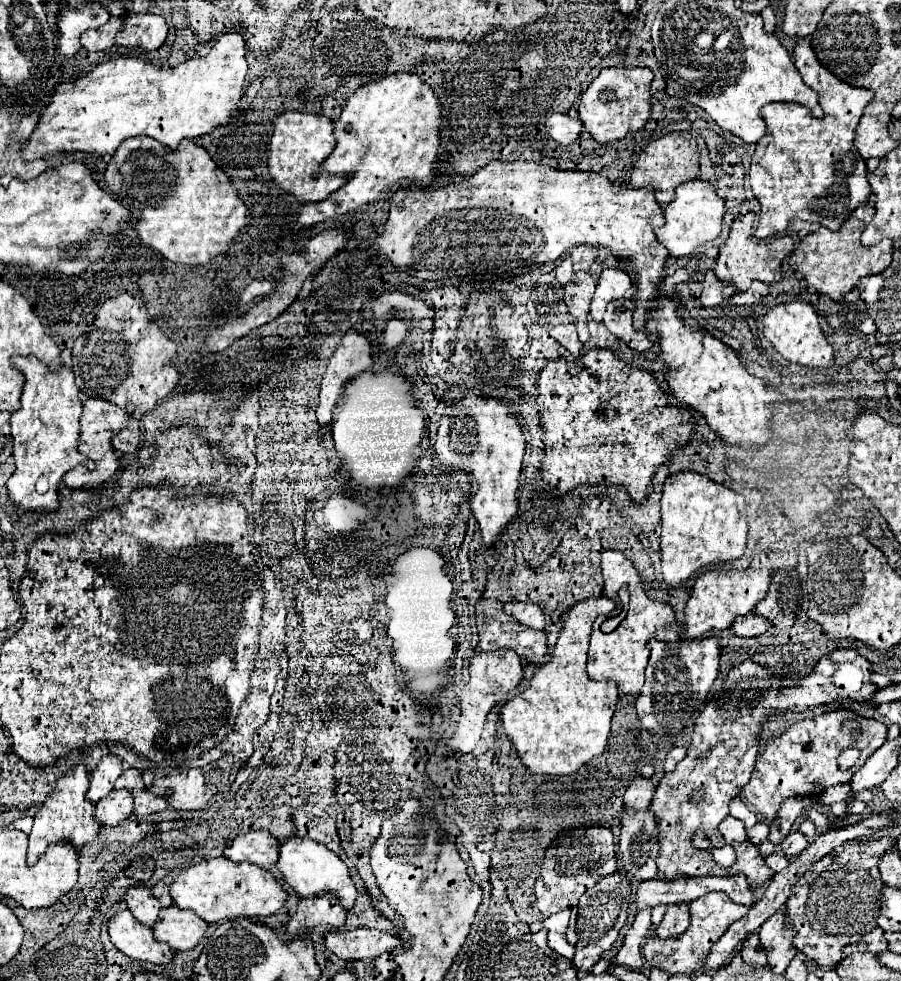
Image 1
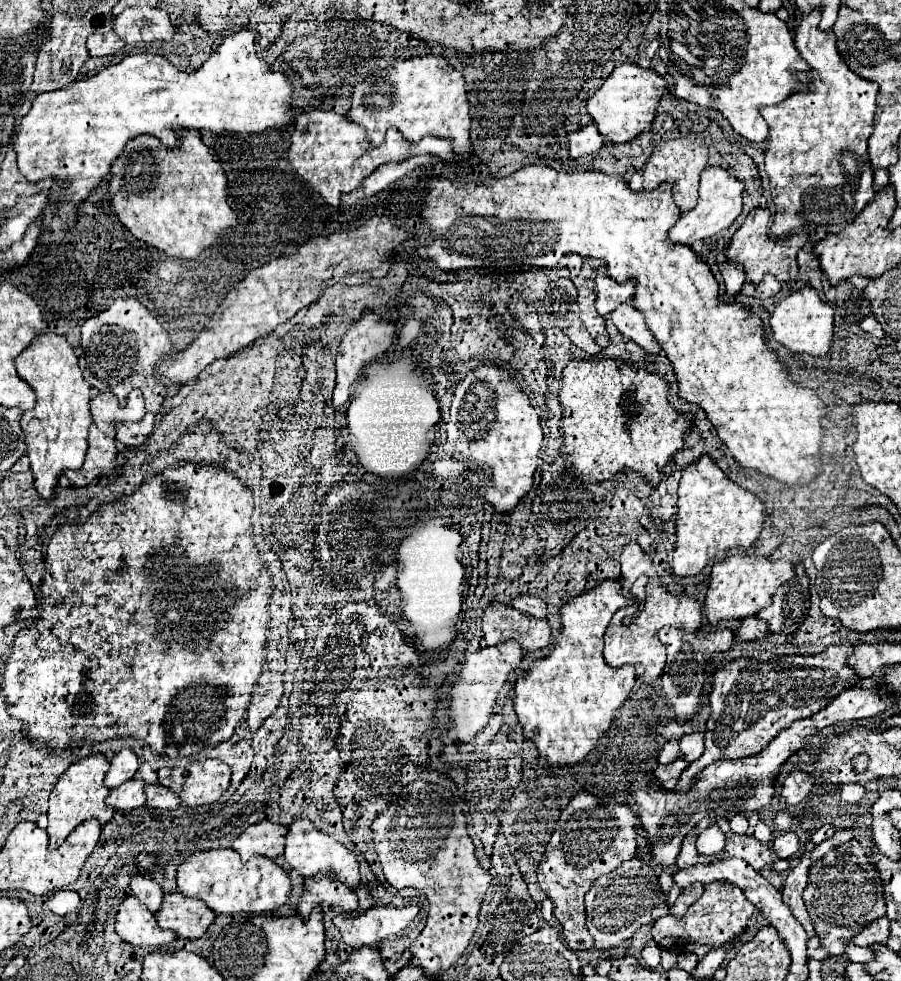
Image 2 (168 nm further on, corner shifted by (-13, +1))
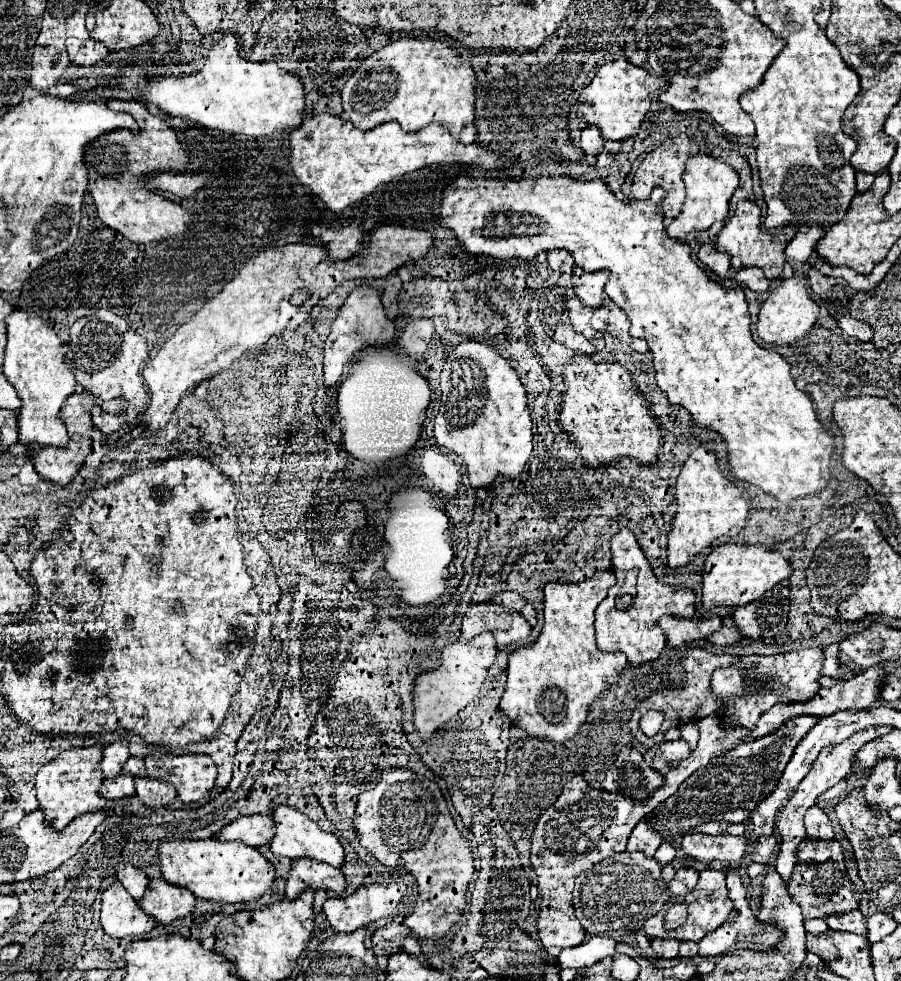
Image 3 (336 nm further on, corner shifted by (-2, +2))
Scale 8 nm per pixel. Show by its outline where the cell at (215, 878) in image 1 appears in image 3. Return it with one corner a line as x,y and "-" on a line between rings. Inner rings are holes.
177,840
165,842
159,848
161,872
169,884
191,890
197,898
219,900
219,902
249,902
265,894
275,880
273,864
253,846
239,840

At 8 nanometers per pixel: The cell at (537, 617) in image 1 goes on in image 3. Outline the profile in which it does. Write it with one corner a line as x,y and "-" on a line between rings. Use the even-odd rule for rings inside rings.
501,592
501,594
495,594
489,602
503,604
505,608
511,608
511,610
521,610
525,606
525,600
517,592

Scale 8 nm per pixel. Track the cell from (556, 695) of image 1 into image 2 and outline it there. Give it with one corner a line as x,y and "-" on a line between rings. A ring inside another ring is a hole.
602,581
568,601
560,609
562,631
556,639
556,649
548,657
538,659
530,673
516,681
514,709
524,737
534,739
538,753
550,765
580,763
610,731
616,711
626,703
632,689
662,689
662,679
646,685
636,679
632,665
610,669
602,657
604,631
612,615
626,605
630,601
622,595
618,581

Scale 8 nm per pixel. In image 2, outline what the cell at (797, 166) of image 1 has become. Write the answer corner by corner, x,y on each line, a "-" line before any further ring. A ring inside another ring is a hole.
812,11
806,15
796,29
794,43
800,55
810,65
810,73
798,73
800,81
810,83
806,93
794,93
786,101
774,107
762,107
760,113
770,125
768,151
766,151
766,173
770,179
772,201
776,205
776,215
772,223
772,233
776,237
788,235
792,231
804,229
812,233
824,229
826,233
840,233
850,225
856,215
874,199
874,175
868,161
868,137
872,135
872,121
878,97
878,85
868,79
858,77
840,59
836,49
836,37
832,31
820,31
820,13

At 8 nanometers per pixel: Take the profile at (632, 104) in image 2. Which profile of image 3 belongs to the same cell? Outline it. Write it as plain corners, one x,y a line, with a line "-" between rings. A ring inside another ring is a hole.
615,60
603,64
593,82
579,96
579,118
597,126
605,140
625,140
639,132
639,126
649,112
651,98
659,90
659,78
647,70
633,66
629,60

